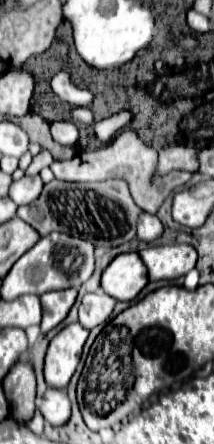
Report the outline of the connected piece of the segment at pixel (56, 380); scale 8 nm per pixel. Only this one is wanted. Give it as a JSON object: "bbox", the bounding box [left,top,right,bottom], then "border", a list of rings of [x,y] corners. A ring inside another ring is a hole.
{"bbox":[44,322,88,390],"border":[[[78,322],[68,324],[52,338],[44,358],[44,380],[48,386],[60,390],[68,386],[80,362],[86,338],[88,330]]]}

